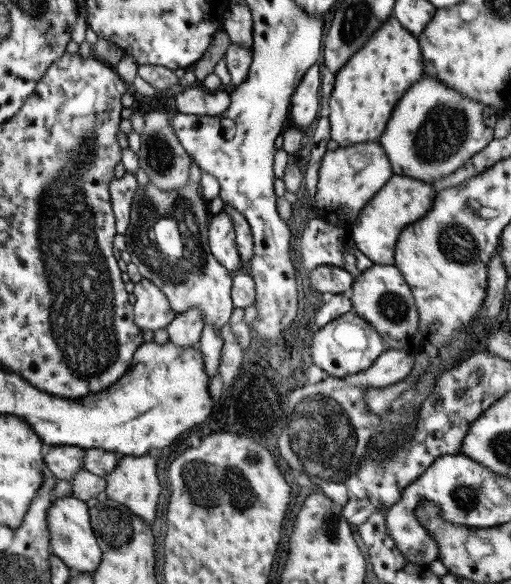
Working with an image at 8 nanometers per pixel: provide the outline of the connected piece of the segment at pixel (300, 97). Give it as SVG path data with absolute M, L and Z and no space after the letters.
M319 64L308 68L301 82L294 88L290 96L289 118L291 125L303 131L318 117L318 90L320 85L321 67Z

